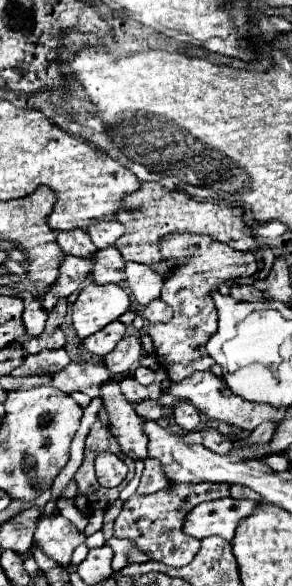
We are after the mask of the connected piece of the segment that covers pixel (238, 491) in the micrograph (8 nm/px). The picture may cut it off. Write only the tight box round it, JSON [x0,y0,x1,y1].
[231,485,259,501]

